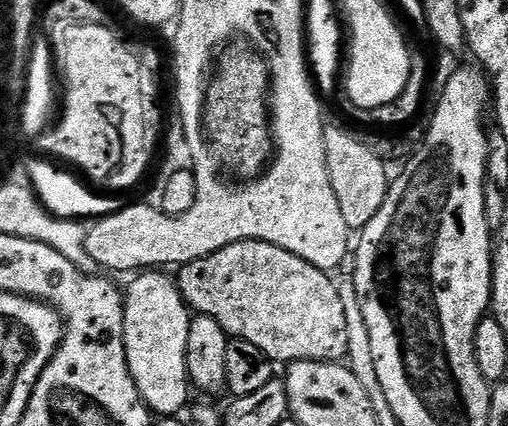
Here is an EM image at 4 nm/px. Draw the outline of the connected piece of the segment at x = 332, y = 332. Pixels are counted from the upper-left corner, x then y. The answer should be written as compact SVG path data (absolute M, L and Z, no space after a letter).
M239 240L233 244L222 246L222 250L218 250L214 254L206 254L206 258L198 258L189 264L179 265L177 272L180 273L175 273L175 282L180 288L182 298L193 313L214 318L218 322L218 326L222 326L222 330L231 339L254 342L254 346L258 346L258 350L262 350L262 354L266 354L277 365L287 366L293 364L296 360L340 362L348 355L349 338L346 335L346 312L342 305L339 285L335 282L335 279L332 280L329 277L331 275L327 271L298 258L298 254L294 254L290 250L282 250L282 246L261 240Z

